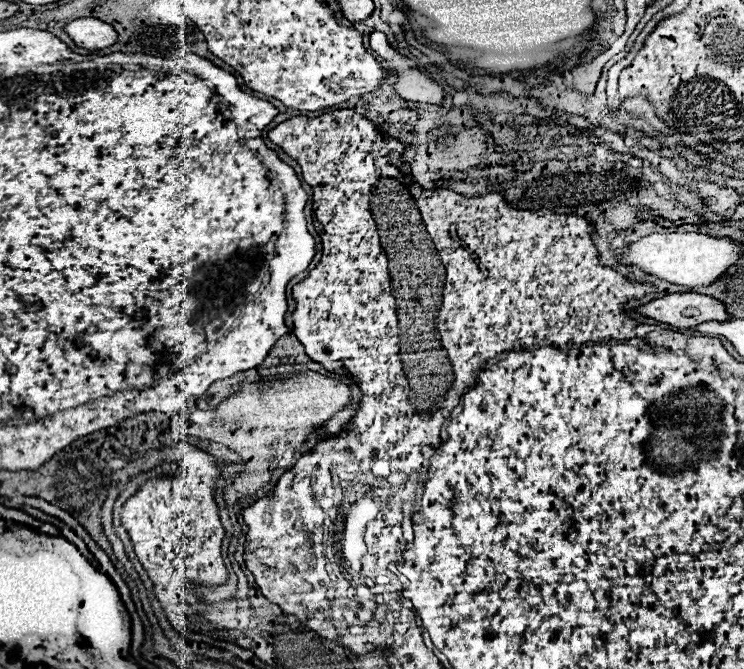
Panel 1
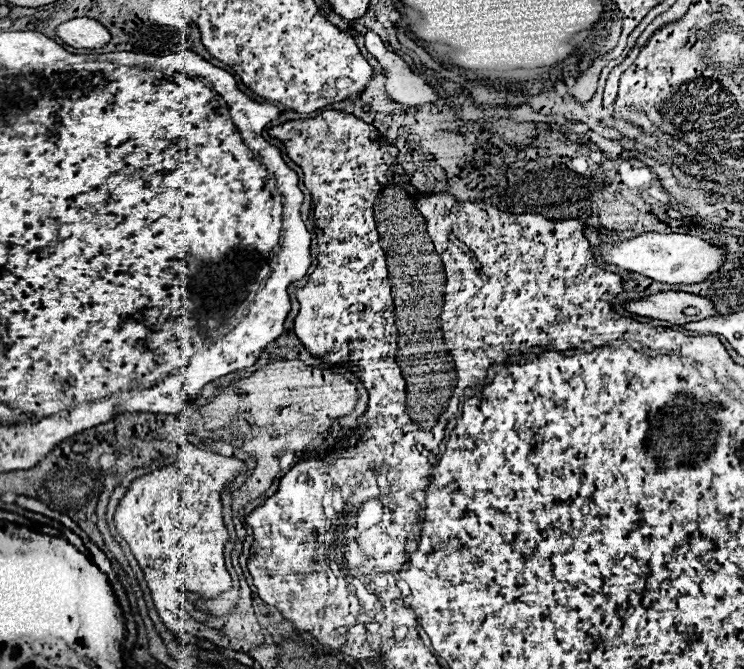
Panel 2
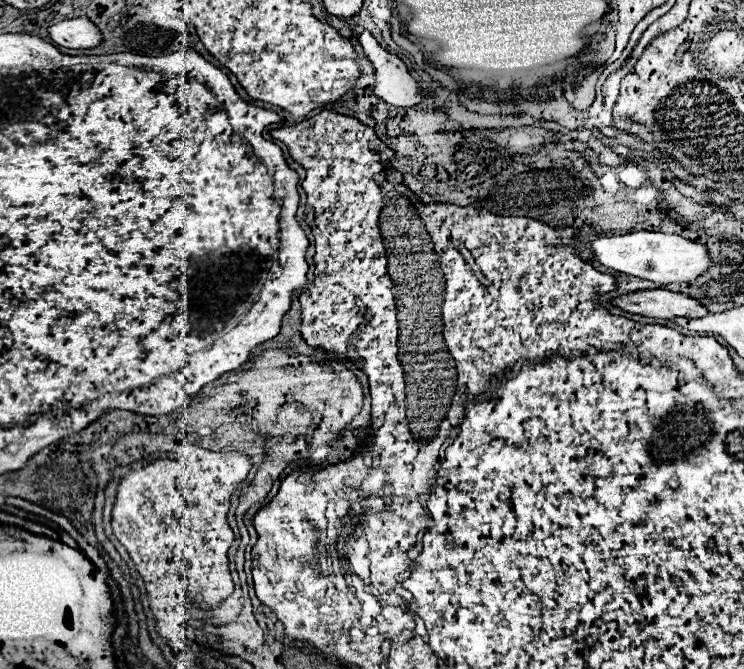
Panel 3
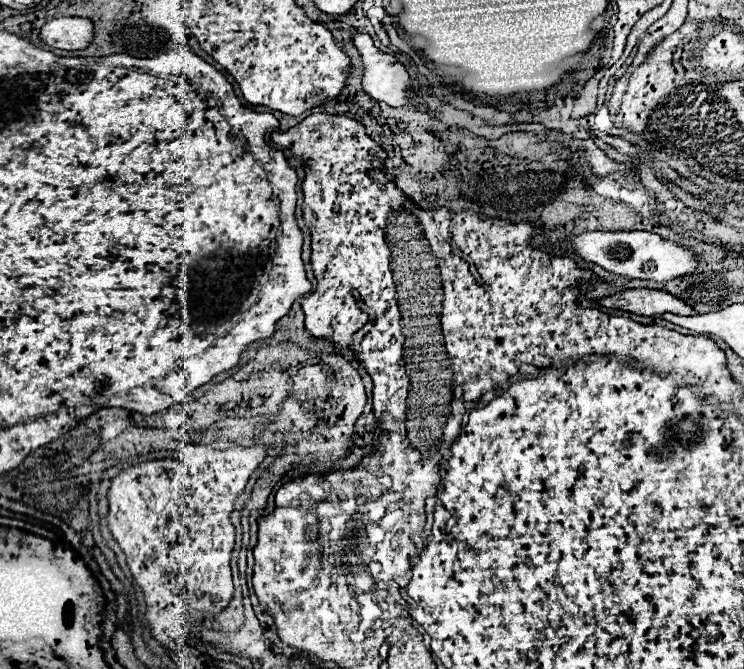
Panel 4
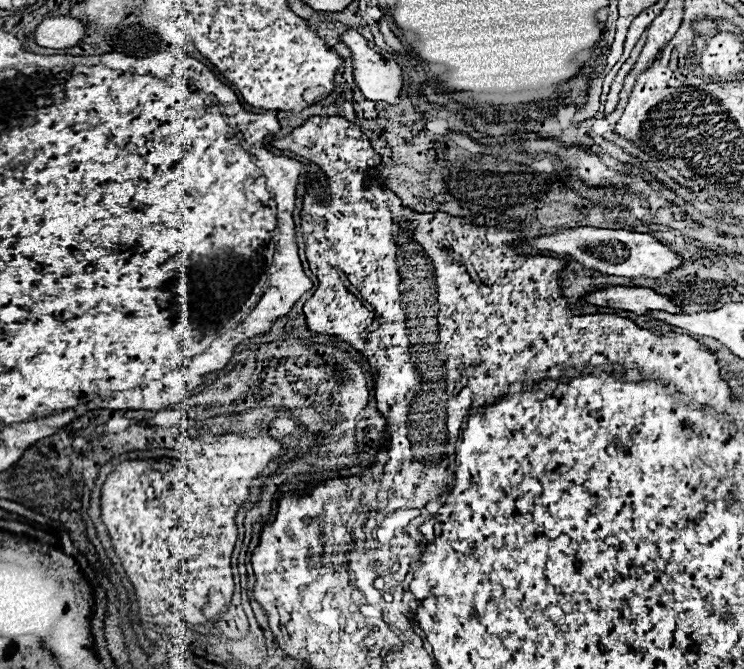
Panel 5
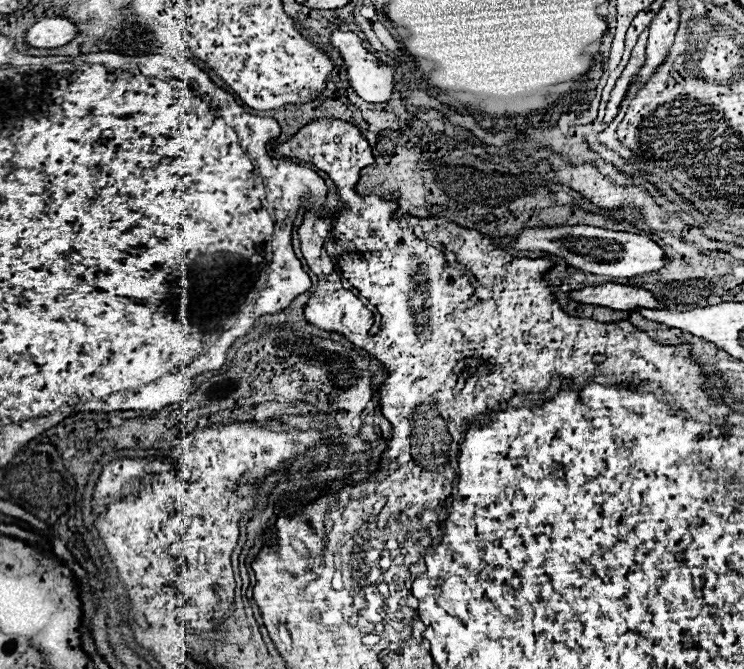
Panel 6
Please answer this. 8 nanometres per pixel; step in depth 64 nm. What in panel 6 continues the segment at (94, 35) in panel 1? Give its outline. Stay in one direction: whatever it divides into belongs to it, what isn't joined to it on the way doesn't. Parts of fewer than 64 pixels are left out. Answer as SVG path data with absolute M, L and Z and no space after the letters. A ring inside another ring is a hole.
M42 18L40 22L34 22L26 30L26 44L32 48L60 48L74 40L76 36L76 26L68 18Z

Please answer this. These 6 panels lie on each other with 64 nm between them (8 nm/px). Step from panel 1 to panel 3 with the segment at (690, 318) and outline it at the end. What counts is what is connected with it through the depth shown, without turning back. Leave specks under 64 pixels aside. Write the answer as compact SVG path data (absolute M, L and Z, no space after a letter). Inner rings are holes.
M642 290L624 294L610 300L612 306L622 308L624 312L652 316L652 318L672 318L672 316L704 316L706 308L698 300L670 292L670 290Z

